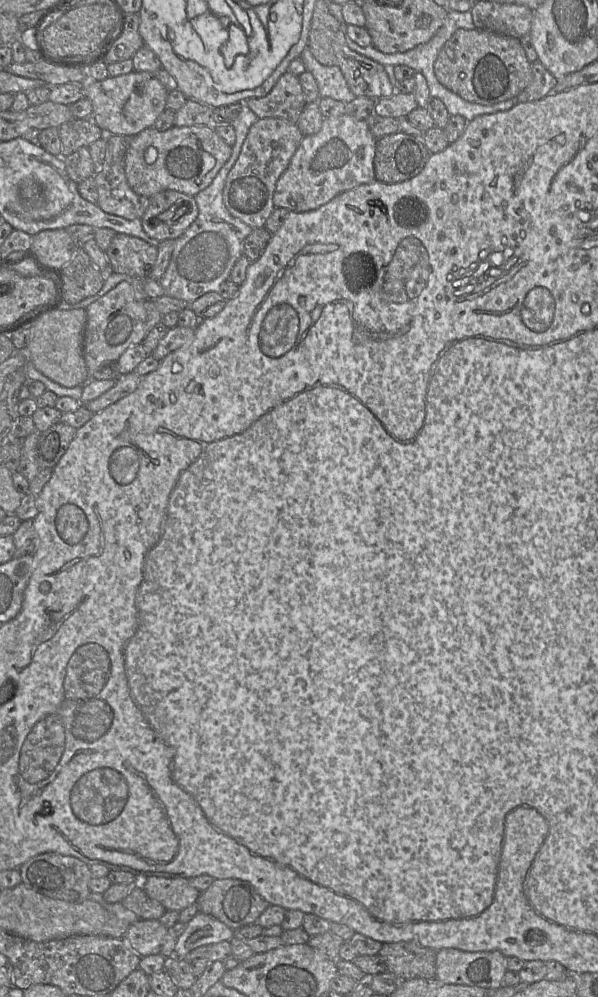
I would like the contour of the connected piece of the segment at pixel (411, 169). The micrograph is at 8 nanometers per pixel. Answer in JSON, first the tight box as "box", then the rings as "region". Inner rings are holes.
{"box":[373,132,431,183],"region":[[[396,132],[377,139],[373,160],[375,180],[397,183],[419,174],[431,153],[422,136]]]}

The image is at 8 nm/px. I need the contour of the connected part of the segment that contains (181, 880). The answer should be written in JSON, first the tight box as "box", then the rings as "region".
{"box":[142,876,201,912],"region":[[[148,876],[143,878],[142,887],[146,894],[167,910],[180,912],[195,904],[201,892],[184,877]]]}

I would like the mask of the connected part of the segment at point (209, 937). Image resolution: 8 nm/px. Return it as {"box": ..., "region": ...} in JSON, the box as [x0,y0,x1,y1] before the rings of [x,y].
{"box":[175,912,235,958],"region":[[[198,912],[188,922],[182,935],[177,939],[175,956],[184,958],[189,952],[200,946],[228,941],[235,936],[235,931],[216,918]]]}

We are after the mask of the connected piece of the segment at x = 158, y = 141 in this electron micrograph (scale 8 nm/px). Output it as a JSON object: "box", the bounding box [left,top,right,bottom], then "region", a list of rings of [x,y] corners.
{"box":[125,125,232,197],"region":[[[212,125],[174,126],[166,131],[150,127],[130,137],[125,175],[131,189],[145,197],[165,190],[194,197],[212,183],[232,152],[232,146],[215,132]]]}

